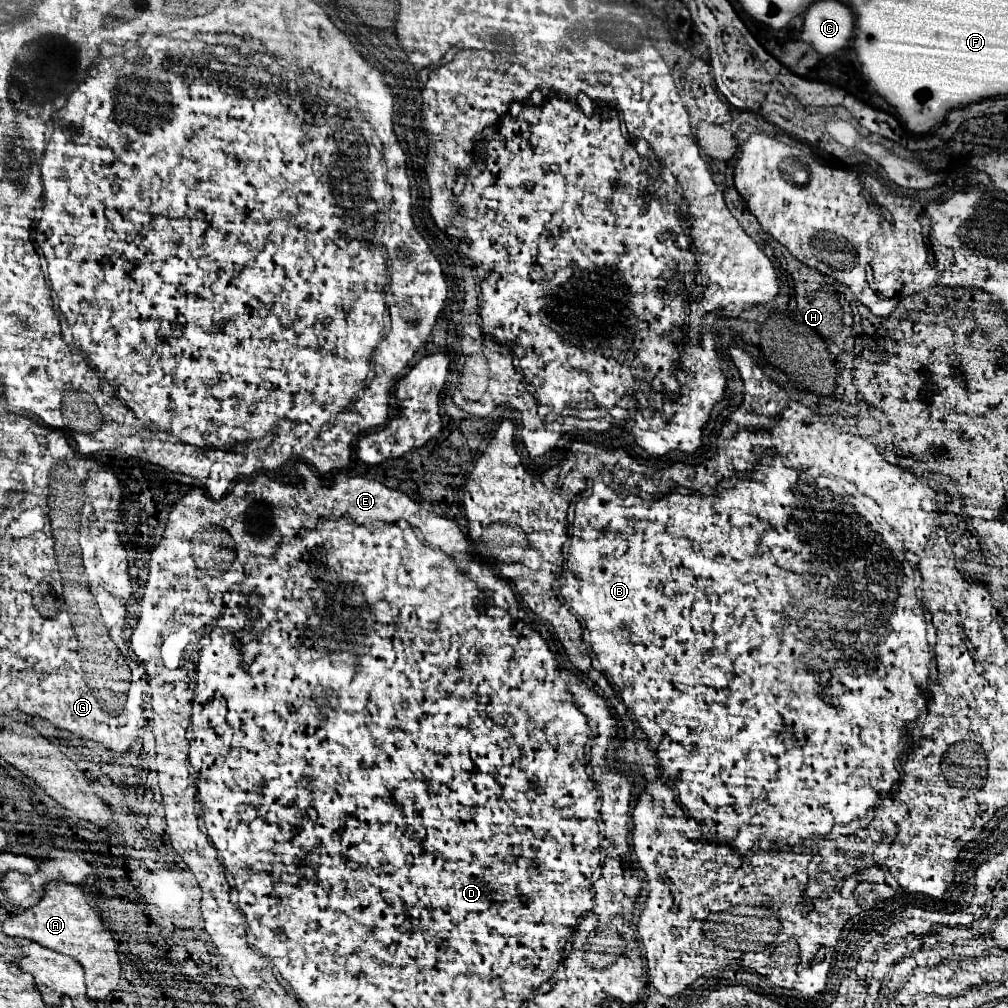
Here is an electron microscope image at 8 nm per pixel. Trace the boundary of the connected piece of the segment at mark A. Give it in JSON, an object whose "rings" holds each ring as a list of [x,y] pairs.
{"rings":[[[73,885],[71,891],[65,891],[61,887],[45,886],[45,892],[41,901],[27,909],[23,915],[13,915],[9,921],[1,925],[1,931],[9,937],[25,937],[31,941],[37,941],[43,947],[49,947],[53,951],[59,951],[63,955],[71,955],[77,959],[85,969],[85,985],[87,985],[87,997],[91,999],[105,999],[119,983],[121,967],[119,967],[119,955],[113,939],[113,931],[109,931],[97,911],[87,903],[83,891]]]}

